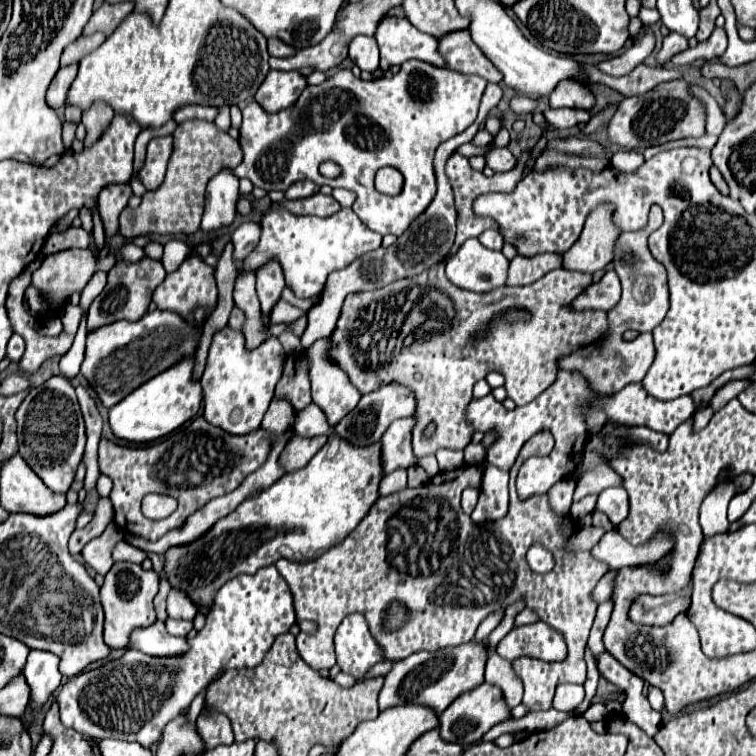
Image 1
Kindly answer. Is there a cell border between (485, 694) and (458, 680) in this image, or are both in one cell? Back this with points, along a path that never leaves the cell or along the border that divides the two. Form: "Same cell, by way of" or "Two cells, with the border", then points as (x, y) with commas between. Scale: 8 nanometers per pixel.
Two cells, with the border (439, 716), (457, 698), (460, 698), (463, 694), (467, 694), (467, 692), (472, 692), (477, 686), (480, 686), (484, 682)

